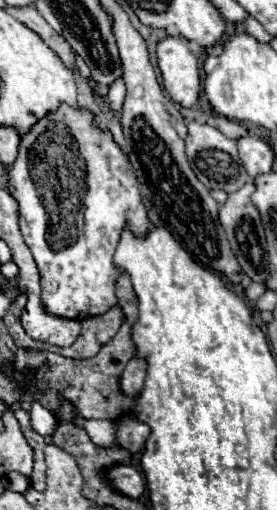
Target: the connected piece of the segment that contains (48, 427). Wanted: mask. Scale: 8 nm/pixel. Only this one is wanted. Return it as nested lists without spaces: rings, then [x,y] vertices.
[[[35,404],[31,408],[31,426],[35,432],[39,432],[41,436],[51,436],[55,430],[55,418],[39,404]]]

